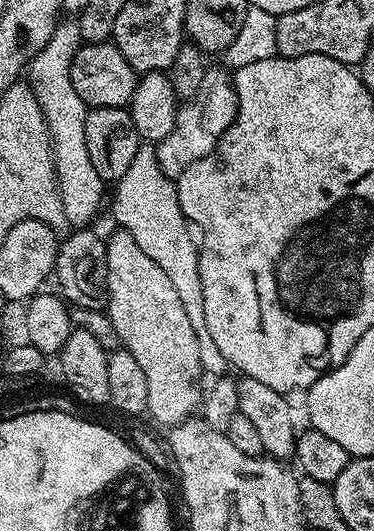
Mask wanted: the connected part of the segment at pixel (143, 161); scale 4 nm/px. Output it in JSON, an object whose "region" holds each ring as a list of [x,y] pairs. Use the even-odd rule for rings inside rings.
{"region":[[[151,146],[140,147],[137,158],[133,158],[133,166],[125,170],[120,180],[114,181],[115,197],[110,197],[109,208],[115,215],[115,224],[129,230],[133,240],[173,282],[177,295],[181,298],[181,306],[185,306],[185,314],[189,314],[189,323],[193,326],[193,334],[197,334],[197,350],[201,350],[201,366],[208,377],[218,378],[228,371],[229,365],[225,354],[217,350],[217,342],[213,342],[209,334],[209,325],[205,322],[205,298],[201,294],[201,274],[199,273],[199,246],[193,235],[193,228],[181,210],[181,202],[177,198],[175,180],[162,172],[158,164],[156,149]]]}

